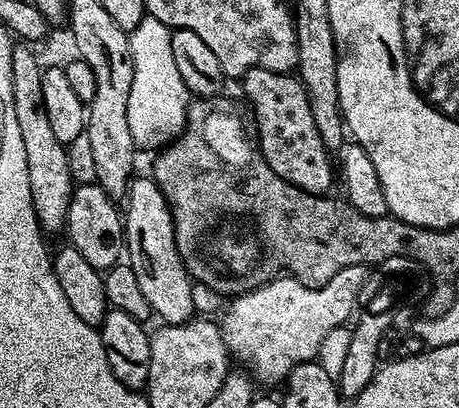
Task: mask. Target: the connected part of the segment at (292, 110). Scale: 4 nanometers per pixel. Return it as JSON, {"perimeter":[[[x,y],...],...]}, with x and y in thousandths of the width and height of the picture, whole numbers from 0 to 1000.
{"perimeter":[[[558,167],[547,172],[540,181],[529,184],[525,194],[525,208],[529,208],[529,230],[534,238],[538,238],[540,252],[536,250],[536,257],[542,262],[542,270],[542,257],[547,257],[547,270],[551,277],[556,277],[556,289],[551,284],[551,309],[553,316],[560,321],[562,360],[575,382],[577,397],[582,397],[586,407],[595,412],[595,422],[603,422],[603,431],[612,431],[630,451],[638,451],[647,461],[656,461],[664,471],[673,471],[675,475],[710,478],[715,468],[719,468],[712,463],[717,463],[721,456],[723,380],[717,375],[712,355],[708,355],[699,343],[699,324],[691,324],[691,301],[682,297],[682,265],[673,265],[669,218],[660,213],[660,203],[651,199],[649,189],[636,186],[634,181],[606,181],[603,176],[595,176],[593,172],[569,172]]]}

